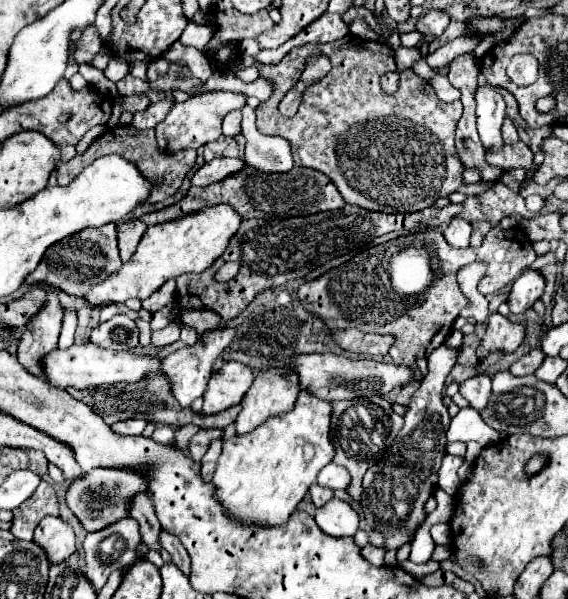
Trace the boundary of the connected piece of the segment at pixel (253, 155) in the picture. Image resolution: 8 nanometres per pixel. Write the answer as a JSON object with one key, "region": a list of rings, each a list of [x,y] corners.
{"region":[[[250,106],[242,108],[242,134],[246,138],[246,164],[258,172],[290,172],[292,152],[290,144],[282,138],[262,136],[254,124],[254,110]]]}

